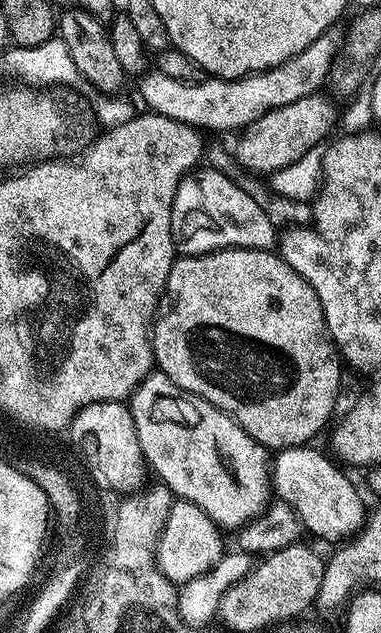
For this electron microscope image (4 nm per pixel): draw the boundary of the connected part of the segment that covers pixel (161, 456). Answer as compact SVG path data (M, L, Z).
M153 370L148 373L148 377L143 380L139 386L132 392L130 397L130 407L132 417L134 418L134 430L138 430L138 442L140 449L144 455L147 467L157 472L159 483L164 484L172 491L173 497L181 500L189 500L194 502L194 506L198 506L205 512L216 525L221 529L238 530L242 528L253 517L260 515L270 503L270 452L269 449L263 448L257 440L250 438L250 434L246 434L246 430L242 430L242 426L238 421L229 416L218 406L214 406L208 400L204 400L201 396L195 396L193 392L187 392L178 387L174 382L170 382L170 378L166 378L166 374L159 370Z

